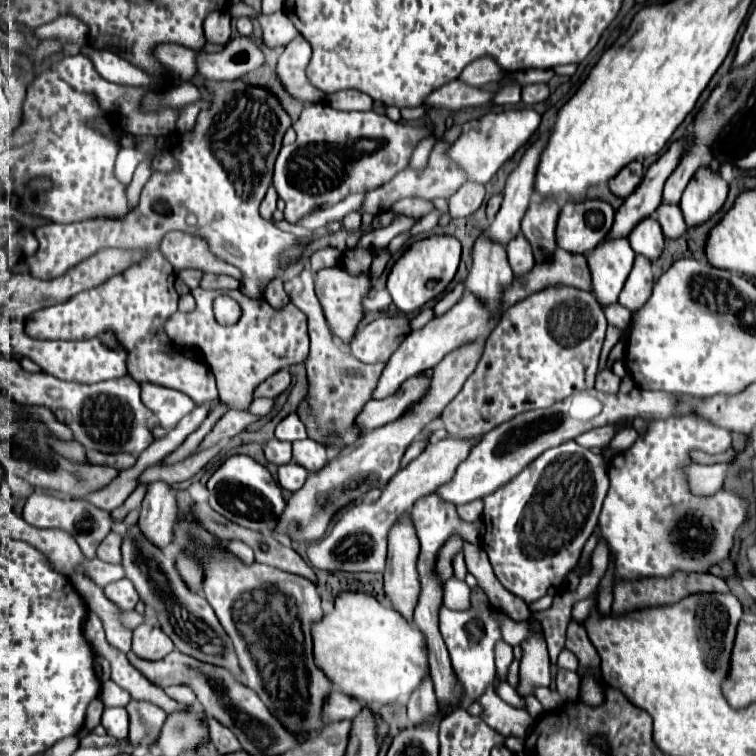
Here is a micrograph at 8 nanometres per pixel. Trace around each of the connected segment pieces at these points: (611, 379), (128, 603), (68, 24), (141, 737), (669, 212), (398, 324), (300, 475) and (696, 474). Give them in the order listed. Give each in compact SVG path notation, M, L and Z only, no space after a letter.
M604 369L598 377L596 377L596 389L602 393L618 393L618 385L620 385L620 377L616 377L612 371Z
M120 579L116 583L110 583L108 587L104 587L104 593L110 601L114 601L118 607L132 611L136 607L136 603L140 601L136 595L136 589L132 587L132 583L128 579Z
M60 15L58 19L54 19L54 21L38 27L36 35L40 39L62 37L62 39L68 41L68 47L66 47L64 55L76 55L80 51L80 47L88 39L88 27L86 27L86 23L82 23L74 15Z
M130 701L126 705L130 715L130 743L150 749L160 739L160 731L166 723L166 713L148 701Z
M658 207L658 223L664 231L666 239L678 239L686 233L686 223L682 219L680 207Z
M404 317L374 319L356 331L350 343L350 351L364 363L386 363L408 333L410 323Z
M288 463L278 467L278 483L282 489L298 491L308 479L308 471L298 463Z
M716 463L712 465L690 465L686 469L690 489L698 495L712 495L720 490L726 475L726 470L732 463Z

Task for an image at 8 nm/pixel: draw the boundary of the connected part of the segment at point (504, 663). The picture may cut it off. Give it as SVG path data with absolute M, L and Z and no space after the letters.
M500 641L496 645L496 677L500 681L506 681L506 675L508 675L508 667L512 663L512 647L504 641Z

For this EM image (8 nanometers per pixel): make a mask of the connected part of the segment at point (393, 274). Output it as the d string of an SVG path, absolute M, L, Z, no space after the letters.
M432 235L410 245L410 249L394 263L388 275L388 291L394 305L402 313L414 313L430 299L436 299L446 291L456 275L460 263L460 241L450 235Z

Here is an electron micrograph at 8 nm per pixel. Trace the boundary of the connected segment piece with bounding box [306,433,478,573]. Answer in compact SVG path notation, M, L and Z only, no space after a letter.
M441 433L431 436L428 447L420 457L410 461L404 469L400 469L388 485L382 489L382 495L372 503L348 503L340 509L340 517L326 531L326 535L318 541L308 543L306 555L316 569L324 571L382 571L386 561L386 537L396 521L400 511L410 511L412 505L420 499L436 491L440 483L448 483L452 479L452 471L468 457L472 447L478 441L460 441L460 439L444 439Z

